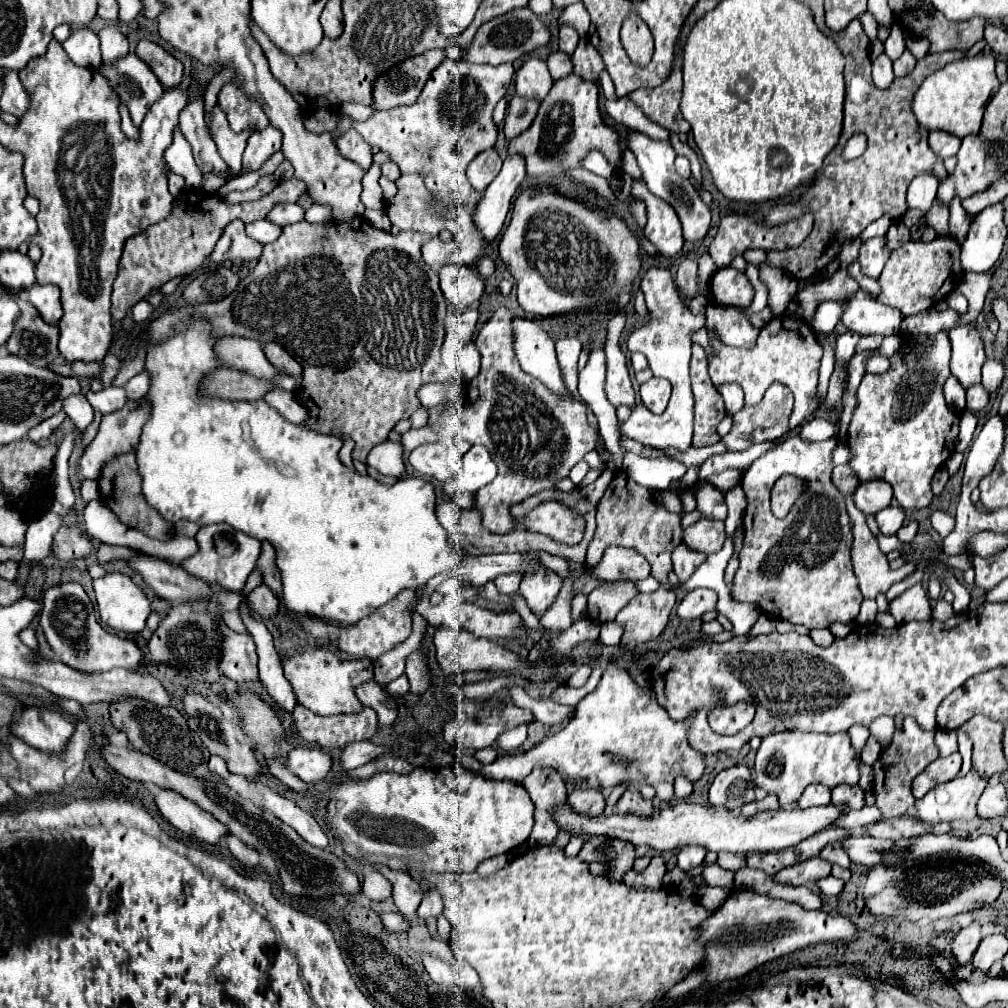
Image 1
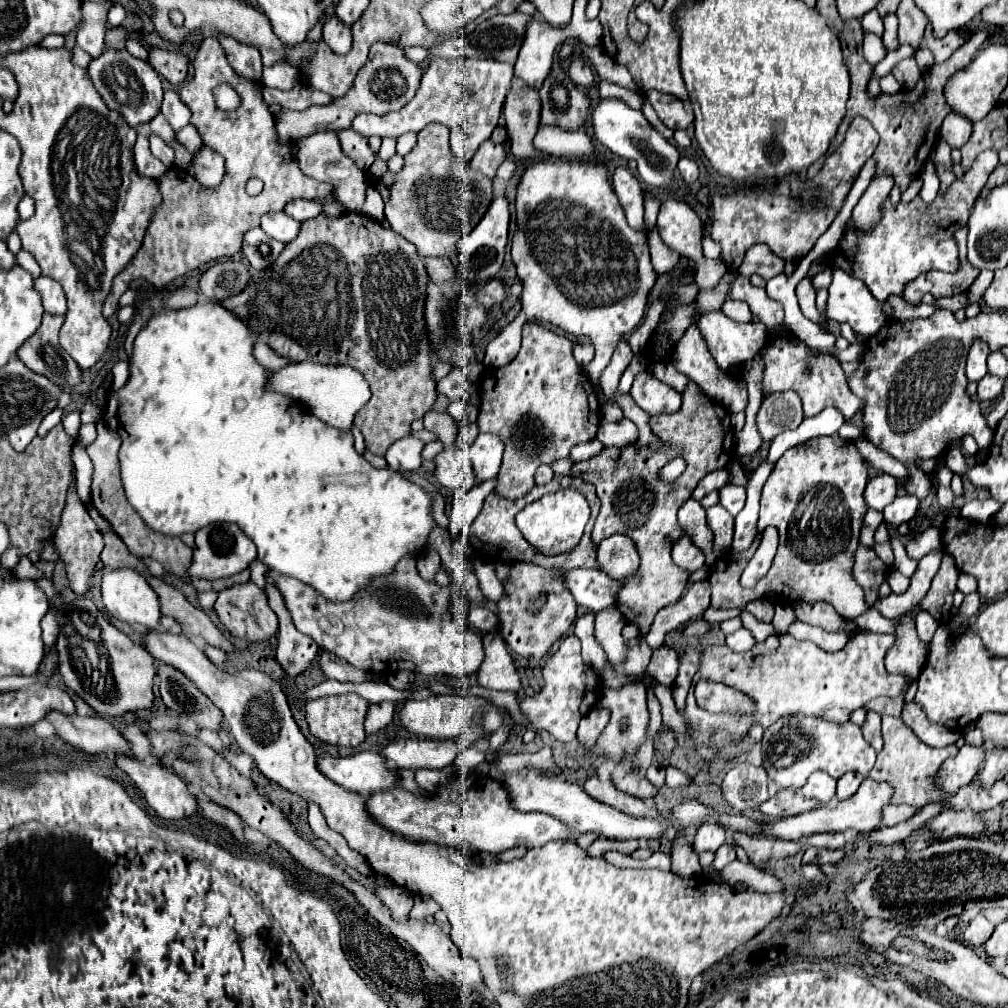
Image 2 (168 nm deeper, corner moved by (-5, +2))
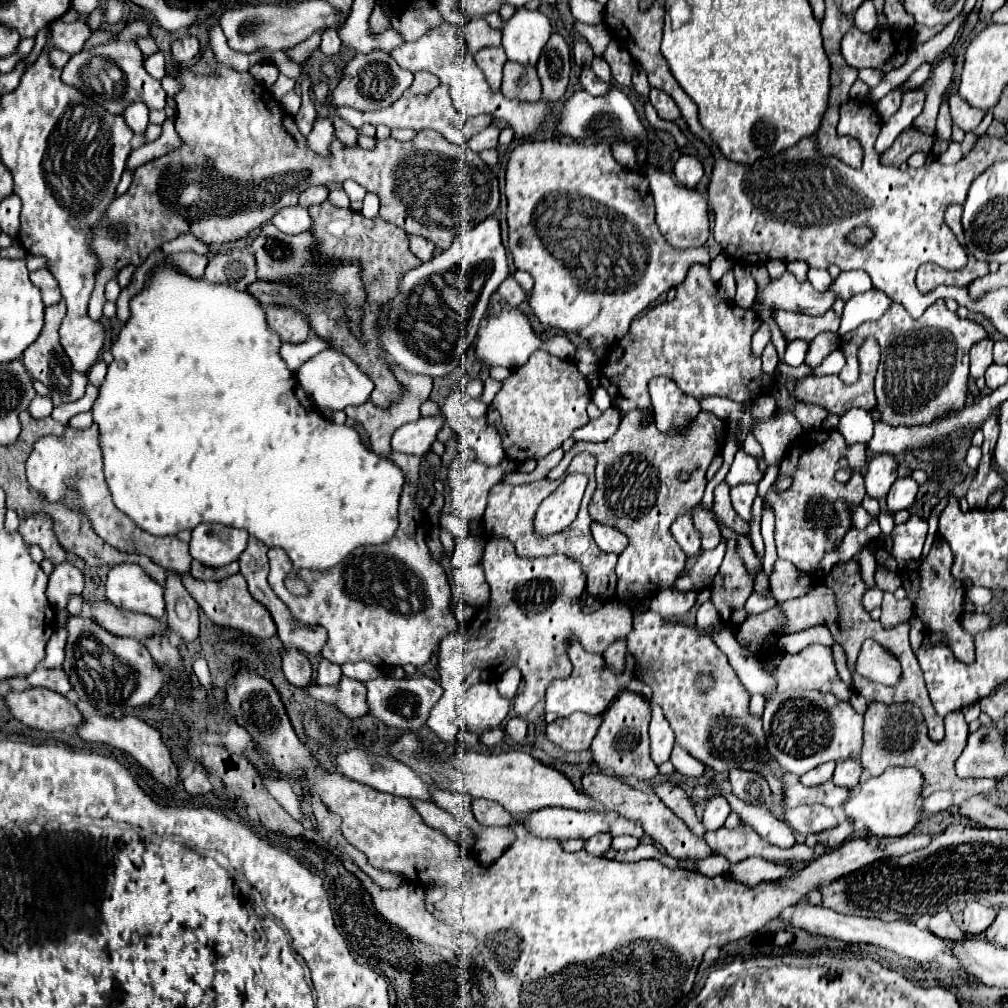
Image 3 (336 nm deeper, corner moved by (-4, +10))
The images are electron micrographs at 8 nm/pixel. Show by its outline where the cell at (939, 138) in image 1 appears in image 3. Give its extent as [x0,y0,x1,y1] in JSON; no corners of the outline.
[948,92,984,132]

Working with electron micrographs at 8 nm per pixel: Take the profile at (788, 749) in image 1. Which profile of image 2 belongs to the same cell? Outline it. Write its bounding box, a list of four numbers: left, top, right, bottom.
[763,714,875,788]

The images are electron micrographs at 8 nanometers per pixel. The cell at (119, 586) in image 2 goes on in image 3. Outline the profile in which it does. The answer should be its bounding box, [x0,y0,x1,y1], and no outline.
[106,562,164,620]

